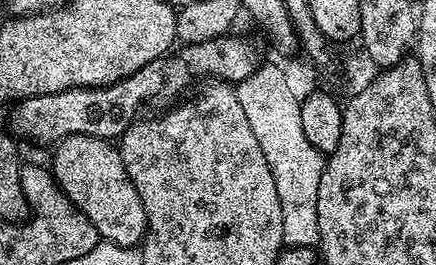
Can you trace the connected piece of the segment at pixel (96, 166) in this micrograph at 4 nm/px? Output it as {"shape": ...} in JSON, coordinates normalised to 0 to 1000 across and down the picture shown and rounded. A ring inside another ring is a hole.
{"shape":[[[170,506],[126,547],[122,574],[128,574],[119,589],[119,619],[115,615],[122,672],[161,747],[165,774],[188,792],[188,808],[197,808],[206,838],[216,838],[216,868],[225,868],[232,909],[310,940],[339,879],[339,826],[326,777],[326,747],[317,747],[317,717],[307,717],[307,687],[298,687],[298,657],[289,657],[289,626],[280,626],[273,555],[255,528]]]}

